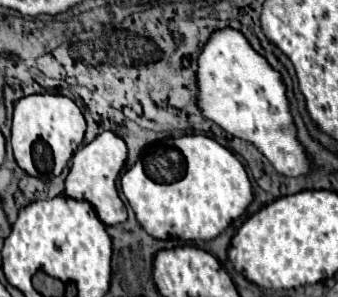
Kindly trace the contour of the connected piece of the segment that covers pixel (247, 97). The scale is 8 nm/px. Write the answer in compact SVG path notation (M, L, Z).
M236 29L216 31L198 57L198 105L202 113L230 135L250 141L282 175L296 177L312 169L304 147L296 139L286 87L278 71L260 57Z

